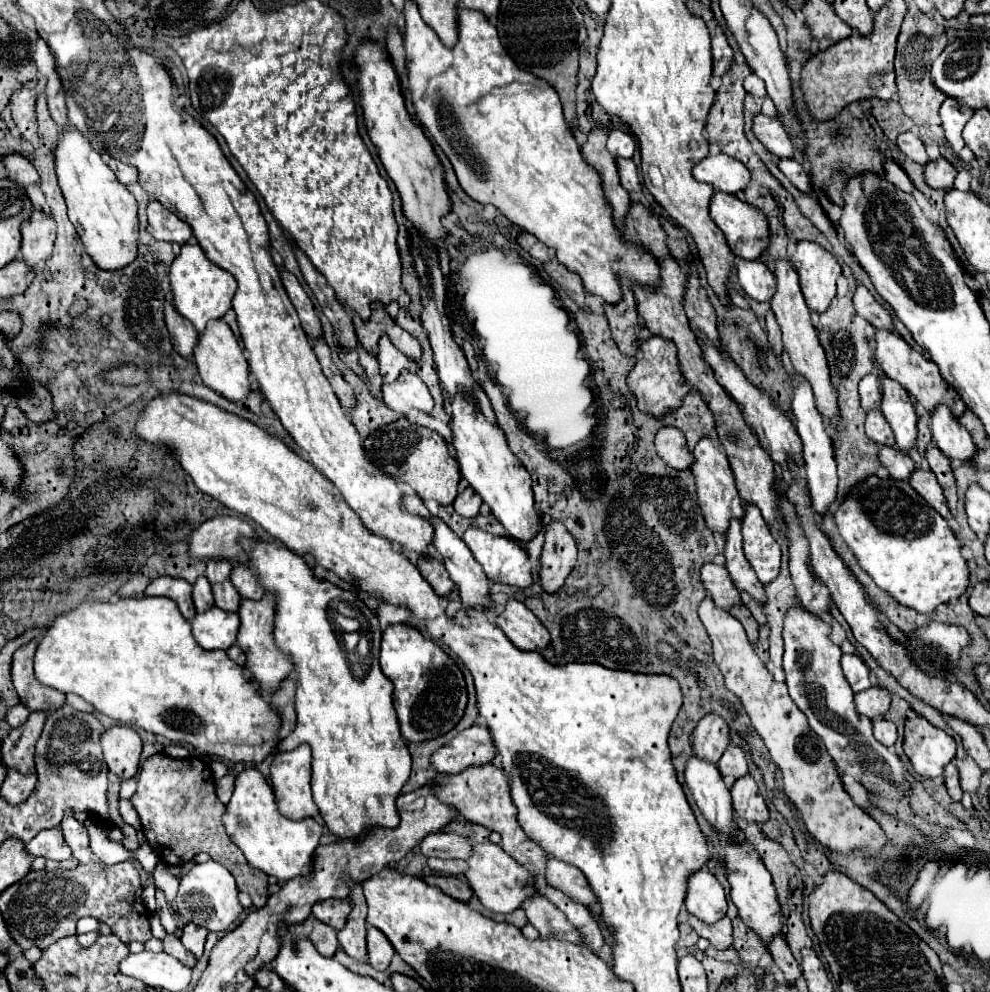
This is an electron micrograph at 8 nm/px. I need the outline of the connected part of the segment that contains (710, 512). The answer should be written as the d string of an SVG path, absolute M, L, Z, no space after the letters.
M703 437L693 449L693 457L695 459L693 459L691 471L695 475L699 507L701 507L701 513L705 517L705 523L713 533L717 531L717 533L725 535L727 521L741 519L745 515L745 509L743 509L743 501L737 493L733 471L729 467L729 461L727 461L727 455L723 451L723 445L721 445L719 437Z

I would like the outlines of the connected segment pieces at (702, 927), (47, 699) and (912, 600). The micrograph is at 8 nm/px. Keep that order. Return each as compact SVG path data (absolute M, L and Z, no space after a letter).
M689 915L689 925L699 933L699 937L709 939L711 945L717 949L729 949L733 945L733 927L731 927L729 917L723 917L717 923L707 925L707 923L699 921L697 917Z
M29 641L25 645L21 645L15 655L13 655L13 685L15 691L21 697L21 703L27 705L31 711L41 709L41 711L55 711L59 707L63 707L65 703L65 695L59 693L57 689L39 685L39 681L35 679L33 673L33 655L37 649L37 641Z
M869 477L863 483L855 485L849 497L841 503L835 513L835 523L845 539L845 543L855 553L859 565L873 577L873 581L885 589L891 597L895 597L905 607L911 607L919 613L931 613L937 605L947 603L949 599L961 597L969 587L969 567L961 555L961 543L953 535L951 527L915 489L911 489L909 481L895 479L879 479Z

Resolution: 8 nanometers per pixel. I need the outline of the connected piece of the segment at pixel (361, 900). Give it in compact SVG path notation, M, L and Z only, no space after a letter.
M351 885L351 915L343 931L339 931L339 943L345 953L357 961L367 963L367 903L361 891L361 885Z

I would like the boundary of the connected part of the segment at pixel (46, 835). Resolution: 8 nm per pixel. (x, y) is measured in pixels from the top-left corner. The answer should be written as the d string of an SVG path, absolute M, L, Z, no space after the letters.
M59 825L57 829L39 831L31 839L31 843L27 843L27 851L33 857L45 857L45 859L55 859L55 861L63 861L71 857L71 847L65 843Z

